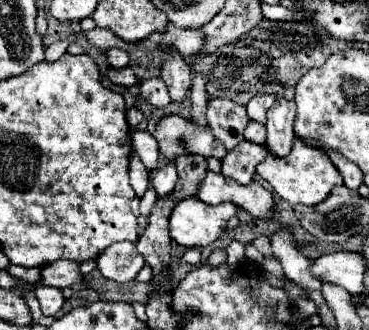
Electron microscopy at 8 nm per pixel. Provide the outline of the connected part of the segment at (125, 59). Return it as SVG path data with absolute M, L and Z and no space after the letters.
M111 49L111 53L107 53L107 59L113 69L123 69L129 65L129 55L121 49Z

